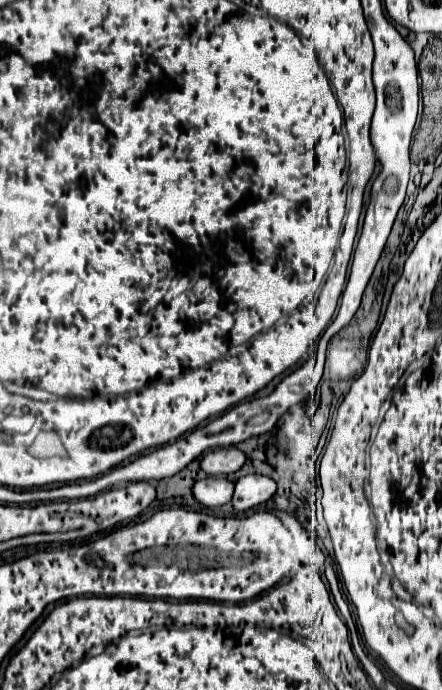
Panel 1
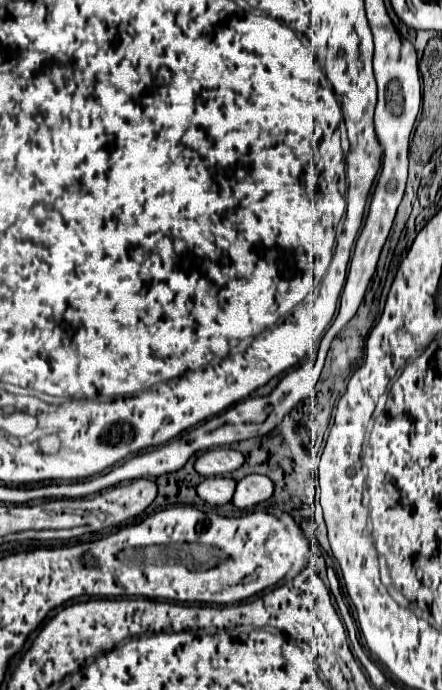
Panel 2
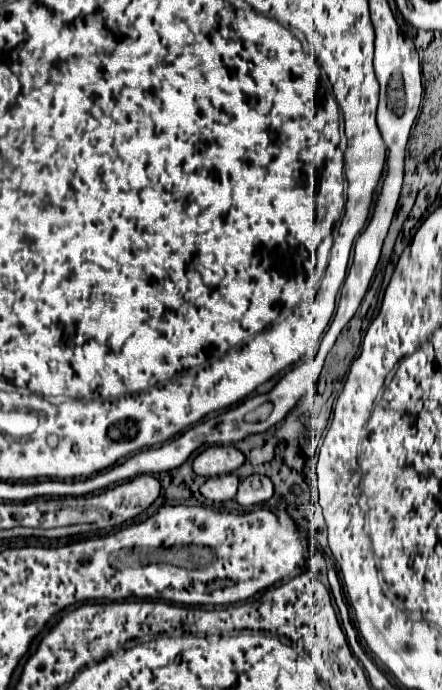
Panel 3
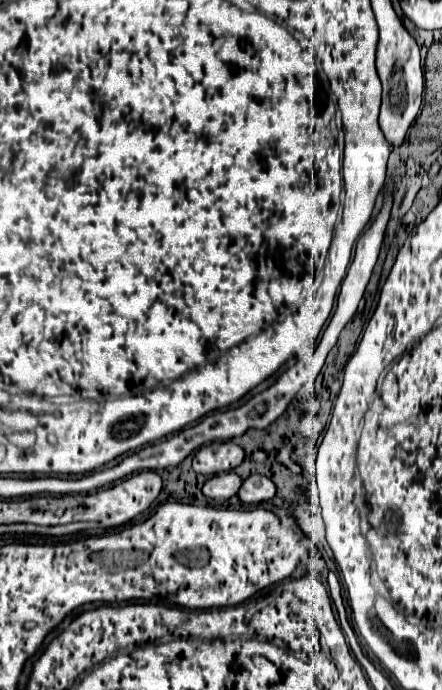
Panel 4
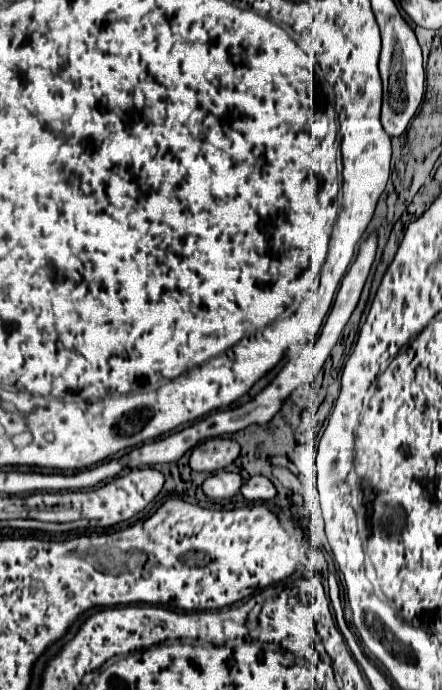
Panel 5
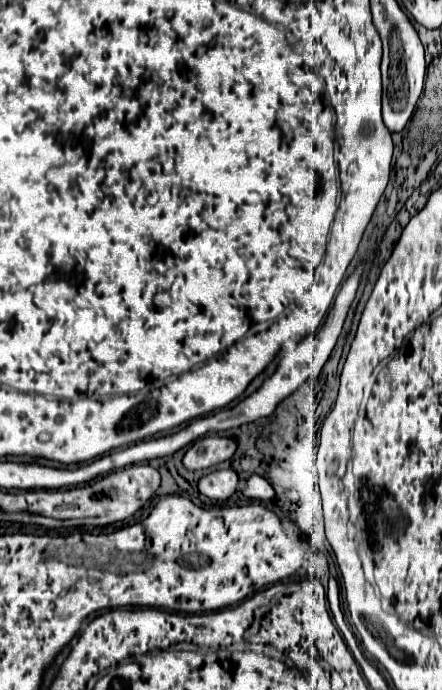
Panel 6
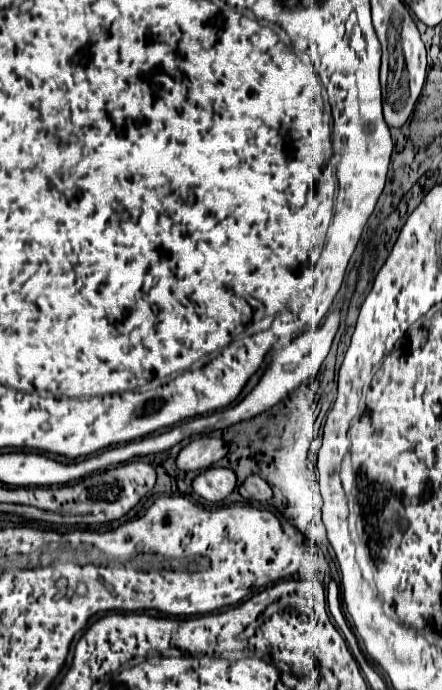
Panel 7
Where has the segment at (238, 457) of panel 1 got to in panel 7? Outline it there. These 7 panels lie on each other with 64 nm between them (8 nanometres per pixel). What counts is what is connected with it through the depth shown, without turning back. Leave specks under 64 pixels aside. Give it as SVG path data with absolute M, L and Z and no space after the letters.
M200 436L190 440L190 444L180 450L176 464L180 470L202 470L216 464L226 454L228 454L228 444L222 438Z

